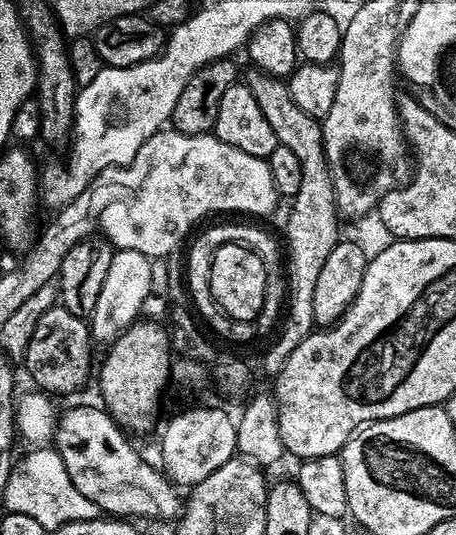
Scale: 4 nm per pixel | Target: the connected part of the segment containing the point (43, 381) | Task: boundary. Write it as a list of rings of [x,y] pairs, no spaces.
[[[60,304],[43,312],[39,316],[39,324],[35,324],[35,332],[25,349],[23,365],[27,373],[33,377],[38,391],[51,396],[69,394],[77,390],[89,378],[89,365],[93,362],[95,343],[91,337],[91,326],[86,319],[67,312]]]

